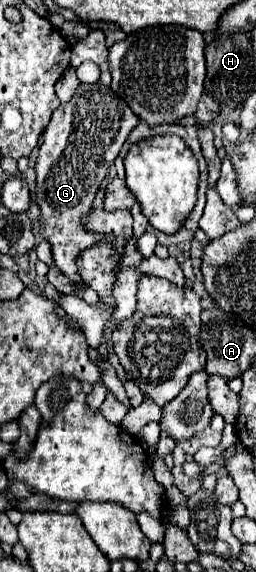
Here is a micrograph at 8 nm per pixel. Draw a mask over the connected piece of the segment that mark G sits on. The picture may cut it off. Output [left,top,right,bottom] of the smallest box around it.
[36,83,138,285]

